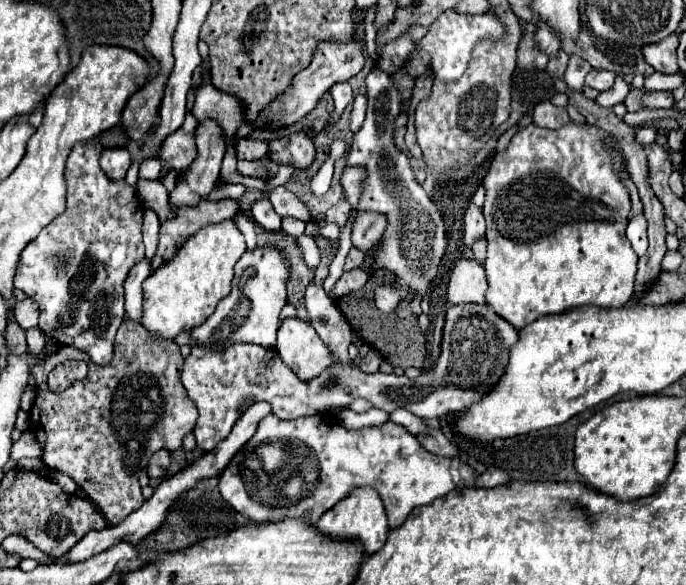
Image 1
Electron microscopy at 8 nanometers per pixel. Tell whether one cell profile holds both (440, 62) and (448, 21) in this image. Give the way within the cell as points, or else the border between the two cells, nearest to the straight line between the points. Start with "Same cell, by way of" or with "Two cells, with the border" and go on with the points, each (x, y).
Same cell, by way of (450, 44)

